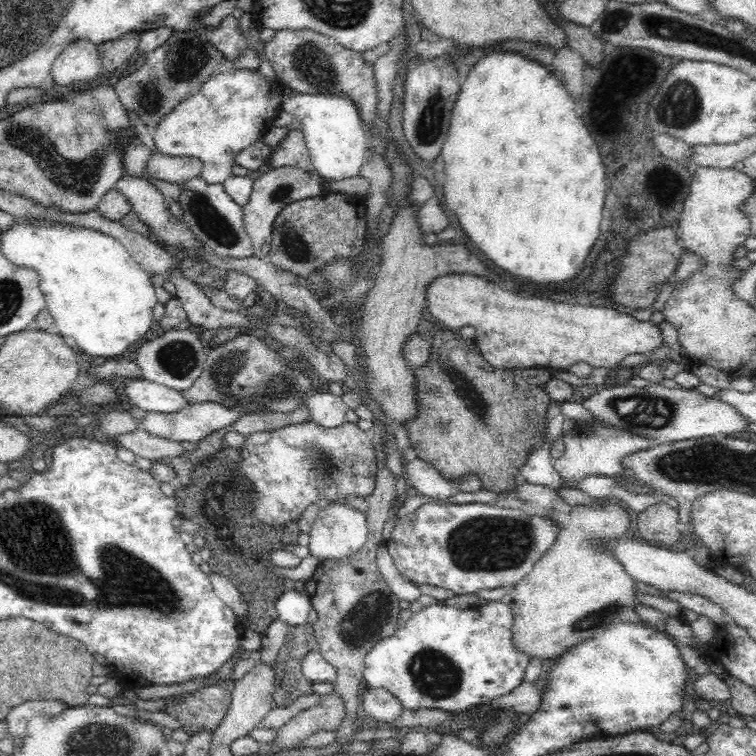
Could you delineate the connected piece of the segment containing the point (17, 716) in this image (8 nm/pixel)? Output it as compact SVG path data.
M28 700L9 710L5 718L9 737L23 738L28 722L40 714L56 715L66 710L61 700Z

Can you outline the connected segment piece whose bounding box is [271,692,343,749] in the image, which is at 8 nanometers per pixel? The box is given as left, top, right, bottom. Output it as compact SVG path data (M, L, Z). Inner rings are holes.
M334 692L321 695L318 705L302 710L278 728L271 743L290 749L320 730L330 730L334 733L342 719L342 699Z

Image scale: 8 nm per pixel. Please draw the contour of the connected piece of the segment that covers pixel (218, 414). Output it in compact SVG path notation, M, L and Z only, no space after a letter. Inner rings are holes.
M212 402L190 404L176 414L146 413L142 418L144 432L151 437L166 438L168 441L198 442L221 429L230 426L240 418L235 410Z

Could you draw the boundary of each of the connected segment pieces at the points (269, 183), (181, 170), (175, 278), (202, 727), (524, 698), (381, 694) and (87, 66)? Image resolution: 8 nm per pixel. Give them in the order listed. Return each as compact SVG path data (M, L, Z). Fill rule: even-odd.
M285 166L263 172L253 182L253 192L250 194L249 201L242 207L244 229L252 241L253 256L261 260L266 258L273 237L273 220L286 205L323 194L318 184L318 177L296 166Z
M155 152L151 154L146 170L158 180L180 184L186 179L200 177L203 164L196 157L172 157Z
M178 268L166 272L165 277L176 287L176 297L187 312L187 320L204 330L216 328L248 328L254 324L250 317L242 315L240 311L225 311L216 307L210 298L190 279L184 277Z
M226 680L190 694L173 695L167 698L165 712L176 718L190 737L200 731L215 730L227 713L234 685L234 681Z
M522 681L512 692L493 699L488 705L494 711L516 711L529 715L534 711L541 697L542 686L532 682Z
M382 687L367 690L362 694L362 702L365 717L375 724L394 722L404 709L402 704L399 704L398 698Z
M76 38L55 59L48 84L68 86L78 80L90 82L101 76L102 72L97 46L88 38Z

